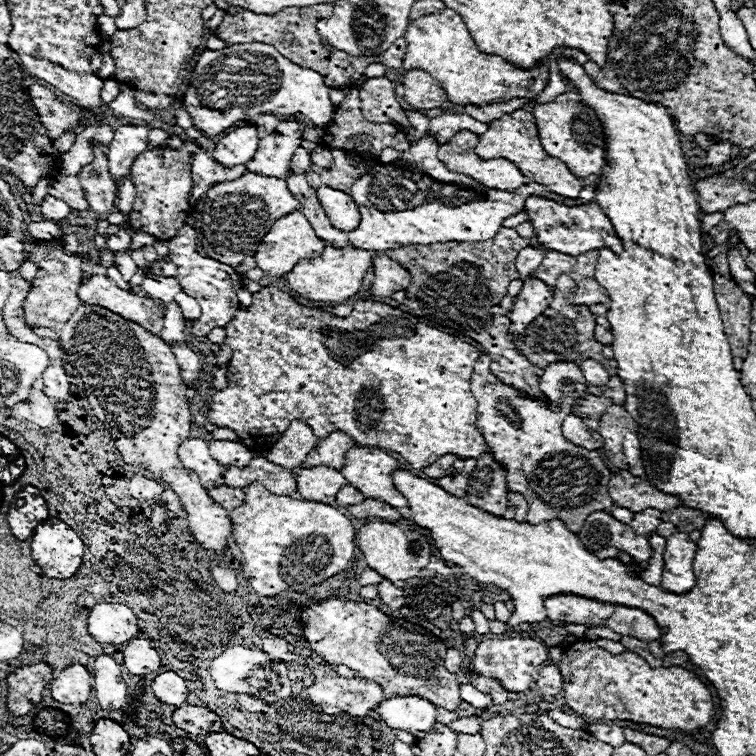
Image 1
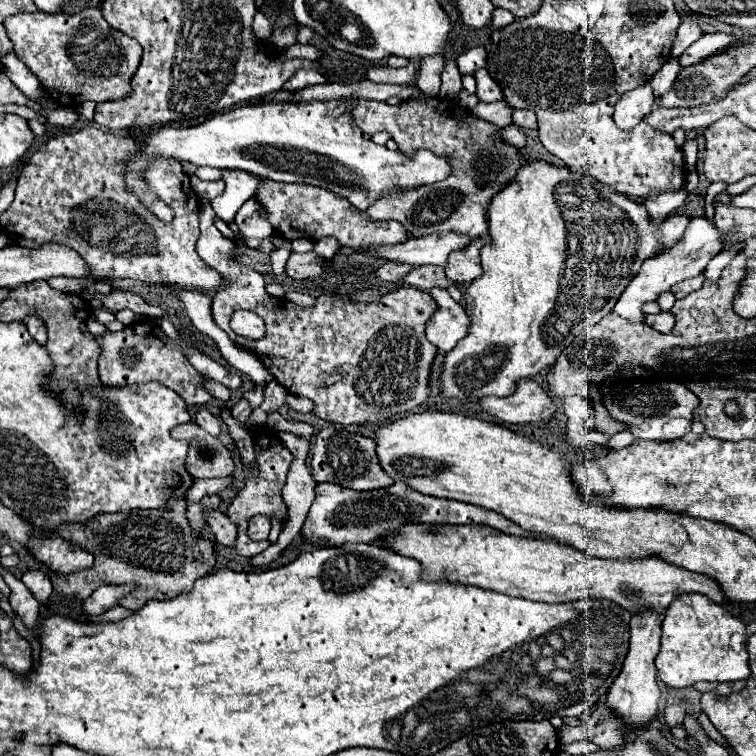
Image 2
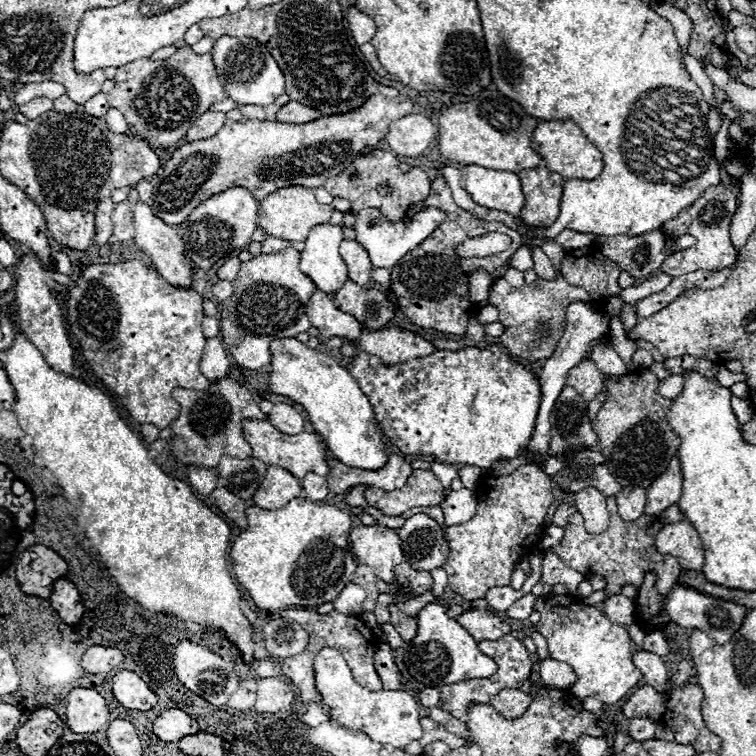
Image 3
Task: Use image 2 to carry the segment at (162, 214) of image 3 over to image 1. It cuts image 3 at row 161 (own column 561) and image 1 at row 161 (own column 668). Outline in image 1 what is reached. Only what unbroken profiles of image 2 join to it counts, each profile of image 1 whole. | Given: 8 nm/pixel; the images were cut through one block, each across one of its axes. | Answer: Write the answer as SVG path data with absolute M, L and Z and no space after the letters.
M254 126L234 128L216 144L216 148L212 150L212 158L218 164L224 164L226 168L232 168L236 164L246 164L248 160L252 160L258 148L258 142L260 138Z

